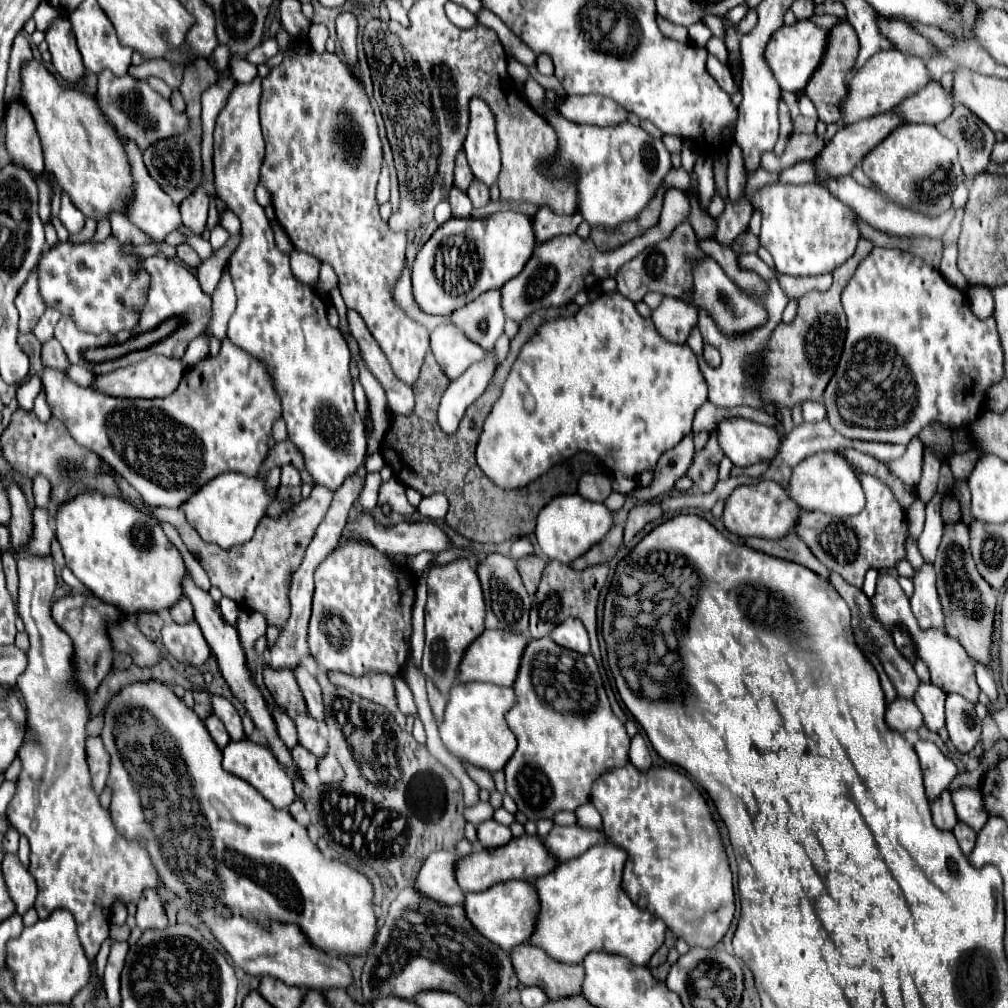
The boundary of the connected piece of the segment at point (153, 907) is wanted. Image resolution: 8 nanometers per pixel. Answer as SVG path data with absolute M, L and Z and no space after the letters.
M146 889L140 903L138 903L138 913L136 913L136 923L142 931L146 929L164 929L168 925L168 919L164 915L160 897L156 891Z

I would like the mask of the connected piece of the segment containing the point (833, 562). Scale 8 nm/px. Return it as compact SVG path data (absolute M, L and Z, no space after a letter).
M874 475L860 477L866 507L854 517L832 517L820 511L800 511L796 521L796 535L812 549L820 563L836 571L844 581L862 589L868 569L894 569L898 561L906 559L908 521L906 513L896 501L894 493Z

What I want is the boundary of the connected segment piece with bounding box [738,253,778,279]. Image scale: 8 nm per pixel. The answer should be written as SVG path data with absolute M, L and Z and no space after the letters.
M750 253L750 255L740 255L738 257L738 263L740 263L740 267L746 267L746 269L752 269L752 271L756 271L762 279L778 279L778 271L774 271L774 269L770 269L756 253Z

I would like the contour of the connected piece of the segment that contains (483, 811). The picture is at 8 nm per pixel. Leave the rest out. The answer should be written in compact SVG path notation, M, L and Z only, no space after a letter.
M478 803L474 807L466 807L464 809L464 819L472 825L478 825L480 821L486 821L486 819L492 819L492 807L488 803Z

